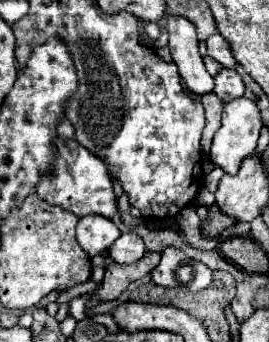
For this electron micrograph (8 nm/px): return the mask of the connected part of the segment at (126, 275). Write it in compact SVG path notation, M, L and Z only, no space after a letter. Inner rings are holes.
M145 252L145 256L141 260L137 260L135 264L123 266L123 264L111 262L105 268L105 278L103 278L103 282L101 282L101 286L95 292L91 302L115 300L131 282L147 276L159 264L159 258L161 258L159 252Z

